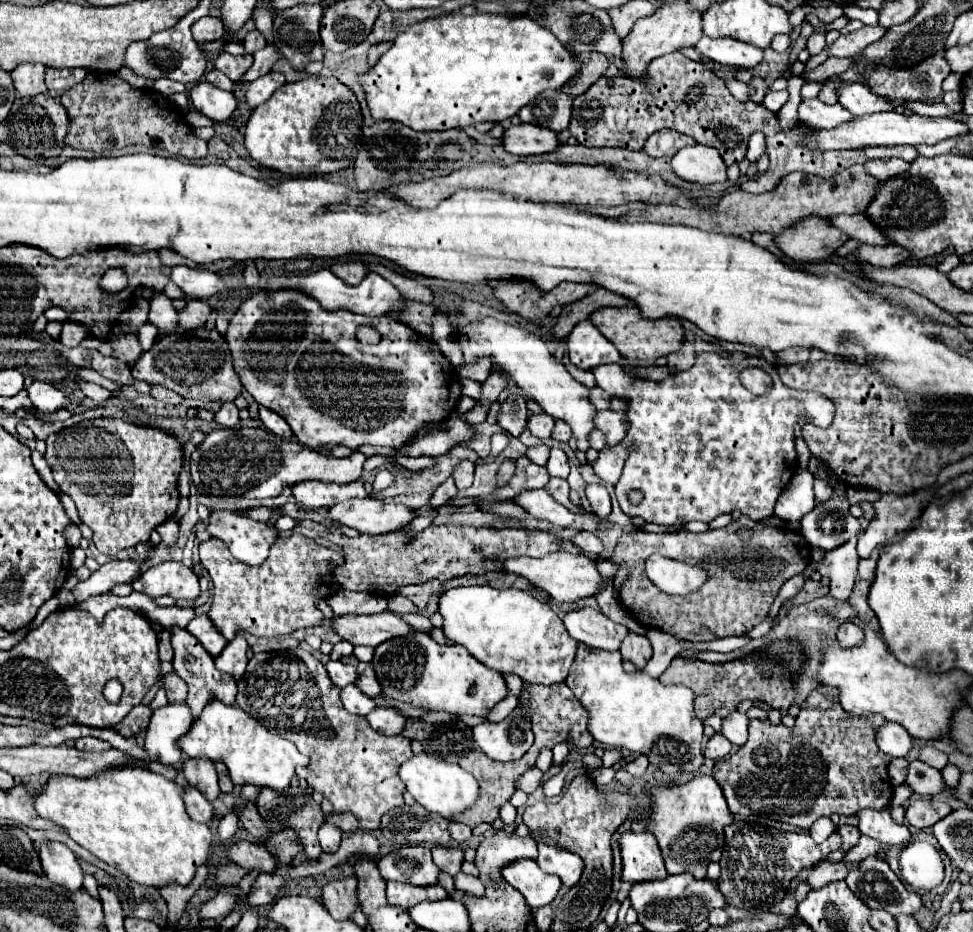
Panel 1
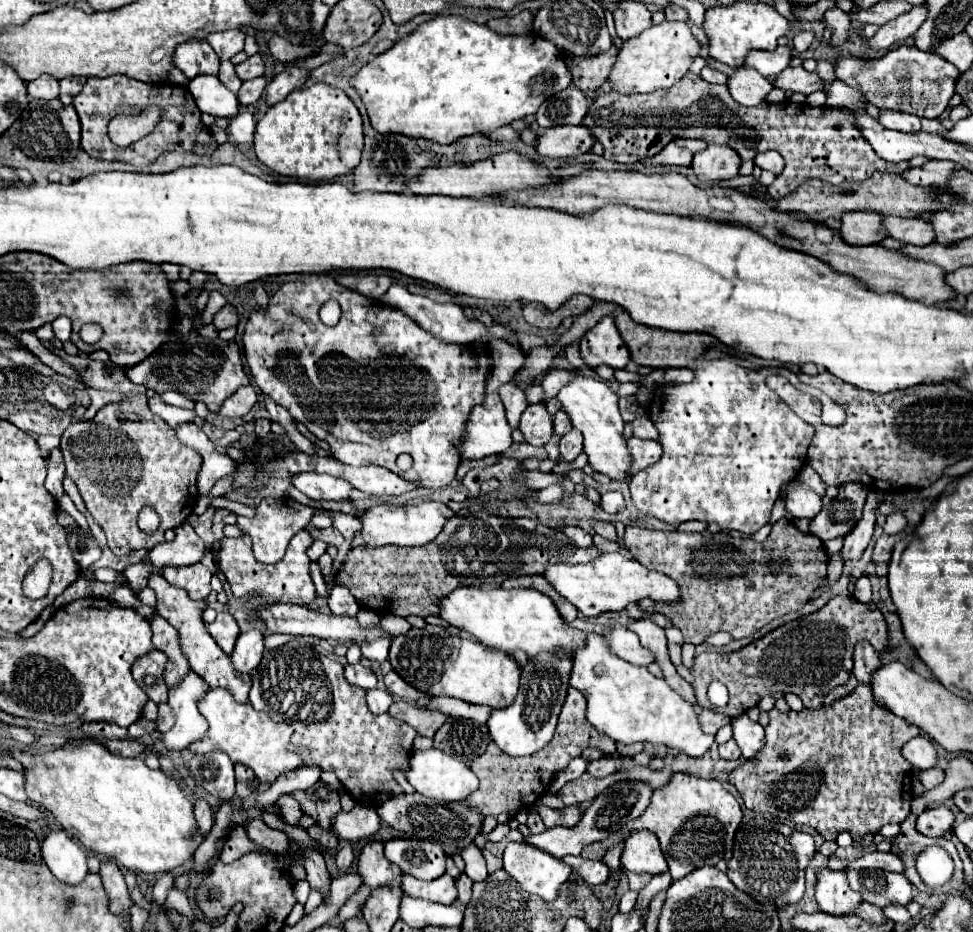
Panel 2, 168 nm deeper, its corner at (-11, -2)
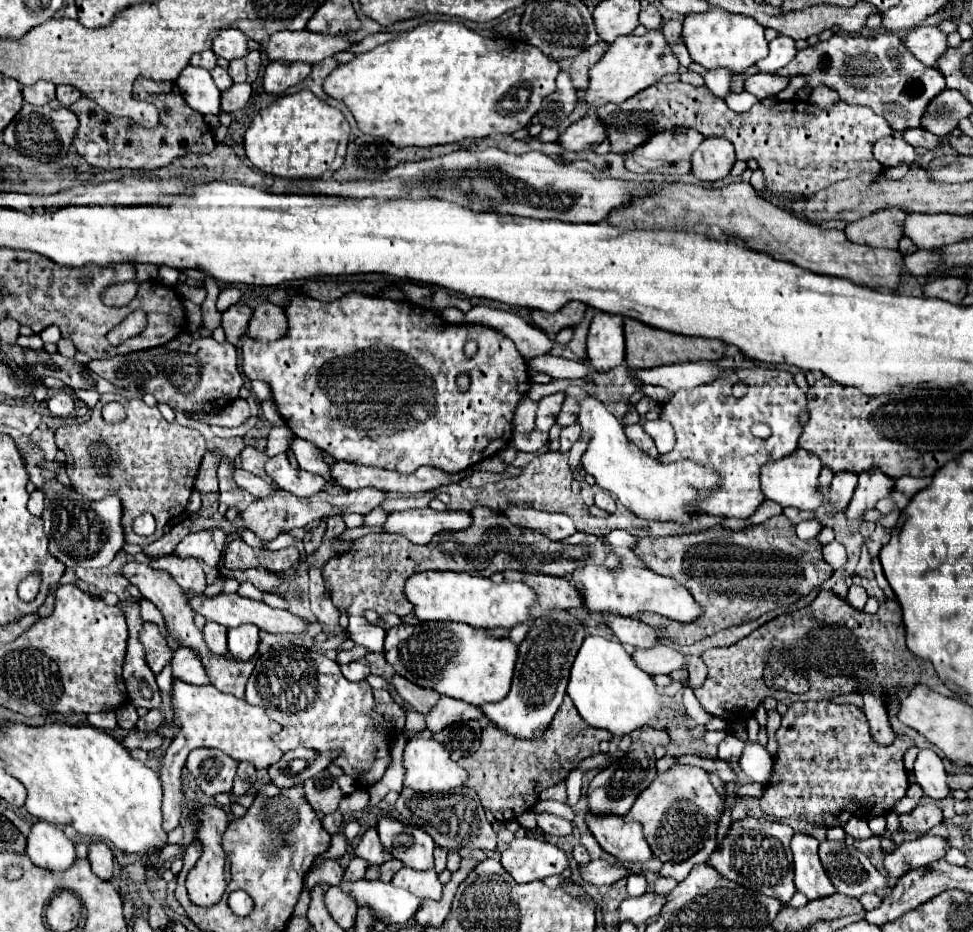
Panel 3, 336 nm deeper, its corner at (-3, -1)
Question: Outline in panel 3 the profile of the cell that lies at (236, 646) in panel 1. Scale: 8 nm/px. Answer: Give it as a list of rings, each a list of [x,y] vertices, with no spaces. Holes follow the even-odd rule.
[[[243,623],[229,629],[229,651],[239,661],[249,661],[259,645],[259,629],[251,623]]]

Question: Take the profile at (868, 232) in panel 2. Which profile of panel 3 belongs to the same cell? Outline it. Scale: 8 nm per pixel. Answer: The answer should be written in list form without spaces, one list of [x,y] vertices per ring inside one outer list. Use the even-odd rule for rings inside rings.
[[[885,209],[873,215],[867,215],[859,221],[847,223],[845,235],[851,243],[897,249],[899,239],[903,237],[903,219],[909,211],[903,209]]]

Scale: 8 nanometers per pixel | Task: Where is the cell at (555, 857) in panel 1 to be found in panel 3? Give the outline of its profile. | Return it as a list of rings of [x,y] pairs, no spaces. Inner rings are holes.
[[[591,861],[589,865],[581,867],[581,877],[585,883],[593,883],[597,887],[601,885],[613,885],[625,877],[631,875],[631,869],[623,865],[611,865],[609,861]]]

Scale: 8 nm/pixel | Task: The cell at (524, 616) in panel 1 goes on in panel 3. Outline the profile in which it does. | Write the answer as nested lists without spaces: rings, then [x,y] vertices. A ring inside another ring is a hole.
[[[423,571],[415,573],[407,579],[405,583],[405,597],[413,605],[413,615],[419,621],[463,621],[471,627],[477,629],[495,629],[495,627],[505,627],[513,629],[515,625],[523,623],[529,619],[531,605],[535,603],[535,593],[529,589],[525,583],[493,583],[487,577],[473,577],[467,573],[453,573],[453,571]]]

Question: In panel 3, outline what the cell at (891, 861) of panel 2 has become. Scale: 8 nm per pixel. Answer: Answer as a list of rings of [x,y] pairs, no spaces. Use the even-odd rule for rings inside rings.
[[[921,835],[915,841],[905,841],[891,855],[885,855],[885,869],[893,877],[901,877],[909,869],[923,867],[931,861],[943,859],[949,843],[941,835]]]

